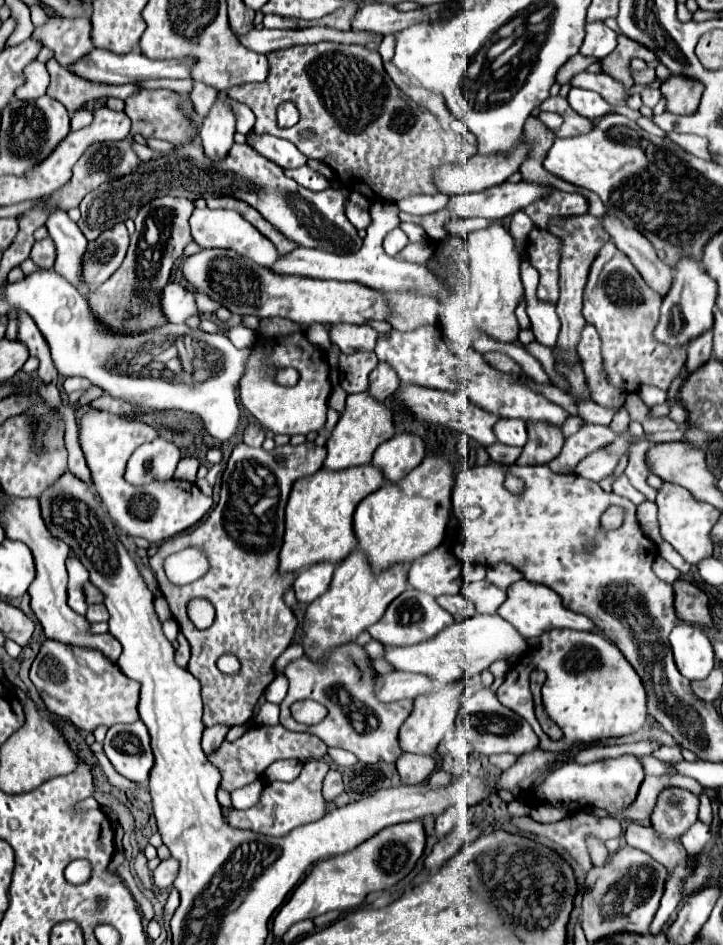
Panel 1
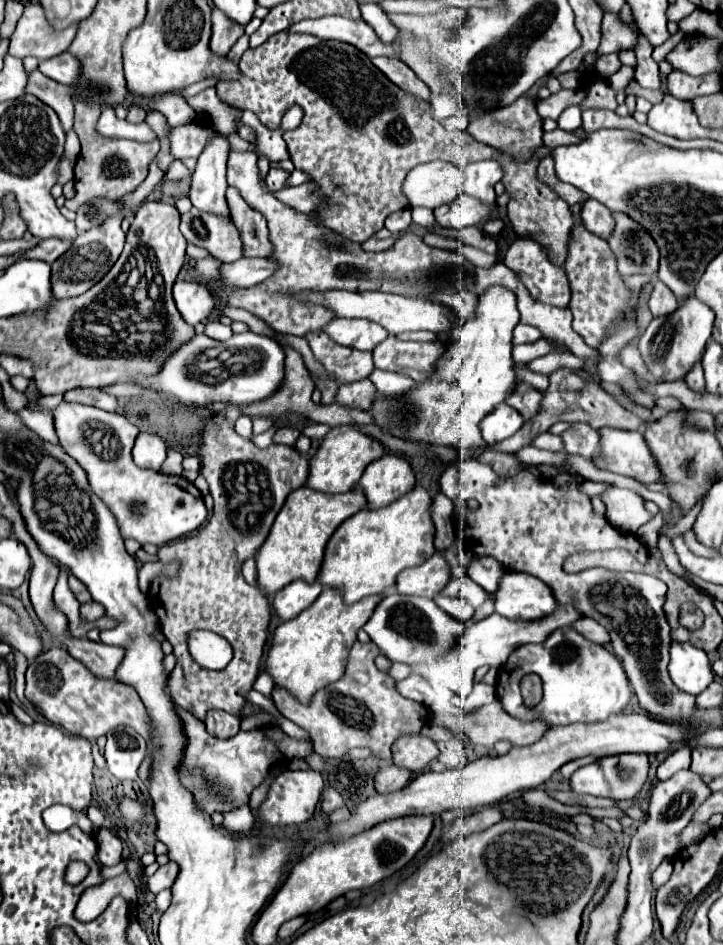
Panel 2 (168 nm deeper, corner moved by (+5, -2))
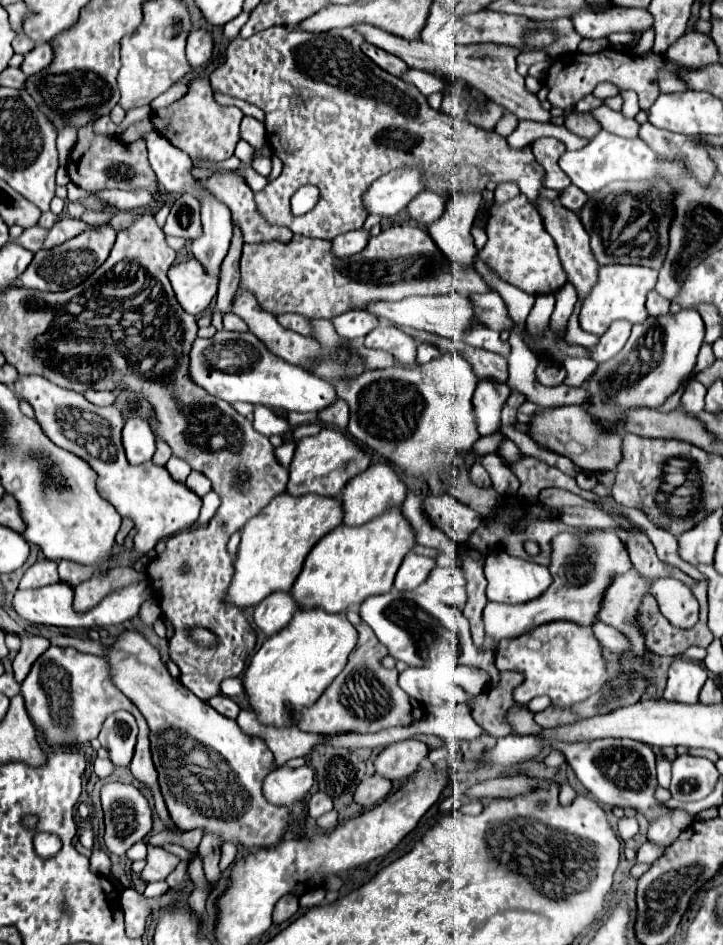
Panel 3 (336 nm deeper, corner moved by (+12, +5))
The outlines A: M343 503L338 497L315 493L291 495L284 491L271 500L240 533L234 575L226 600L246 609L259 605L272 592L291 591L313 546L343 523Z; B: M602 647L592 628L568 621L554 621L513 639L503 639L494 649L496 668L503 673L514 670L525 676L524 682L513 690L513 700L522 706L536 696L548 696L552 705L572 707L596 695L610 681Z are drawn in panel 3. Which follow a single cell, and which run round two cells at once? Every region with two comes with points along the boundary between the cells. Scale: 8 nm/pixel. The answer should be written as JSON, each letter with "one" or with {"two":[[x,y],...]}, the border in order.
{"A":"one","B":"one"}

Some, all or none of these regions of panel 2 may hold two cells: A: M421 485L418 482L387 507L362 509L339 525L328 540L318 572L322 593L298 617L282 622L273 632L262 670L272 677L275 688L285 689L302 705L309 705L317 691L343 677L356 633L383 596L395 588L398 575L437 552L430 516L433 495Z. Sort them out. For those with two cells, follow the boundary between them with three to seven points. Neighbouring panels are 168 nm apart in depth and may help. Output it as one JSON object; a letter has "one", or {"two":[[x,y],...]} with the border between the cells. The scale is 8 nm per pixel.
{"A":{"two":[[323,588],[334,588],[349,605],[365,596],[383,595]]}}

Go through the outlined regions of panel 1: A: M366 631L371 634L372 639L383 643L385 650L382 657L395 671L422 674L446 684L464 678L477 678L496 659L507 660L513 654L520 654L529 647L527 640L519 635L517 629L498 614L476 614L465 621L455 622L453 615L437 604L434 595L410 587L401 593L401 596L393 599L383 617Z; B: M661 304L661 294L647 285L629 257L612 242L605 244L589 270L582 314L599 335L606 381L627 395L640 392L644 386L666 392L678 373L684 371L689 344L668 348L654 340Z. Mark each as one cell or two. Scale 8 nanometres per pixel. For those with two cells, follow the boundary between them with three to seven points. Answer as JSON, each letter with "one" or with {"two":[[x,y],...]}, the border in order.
{"A":{"two":[[455,622],[449,624],[428,639],[417,643],[385,646]]},"B":"one"}

